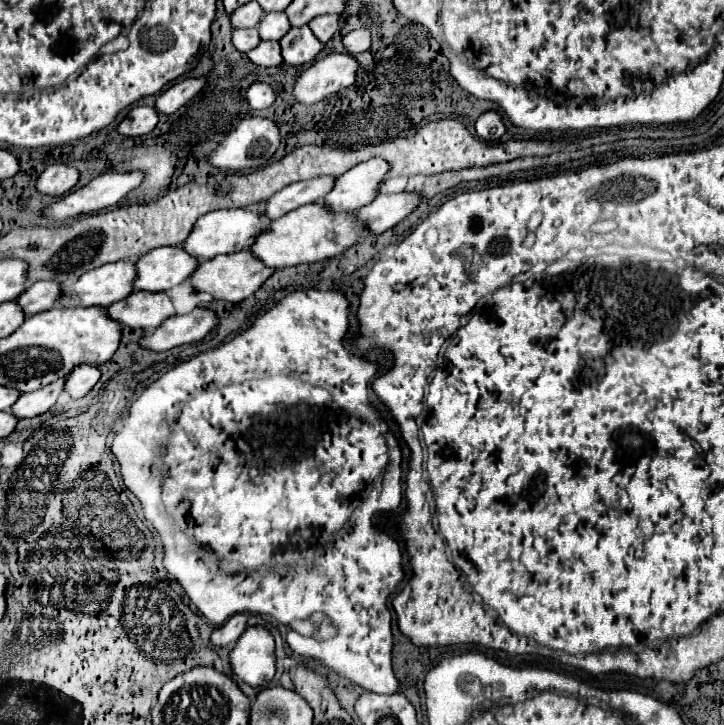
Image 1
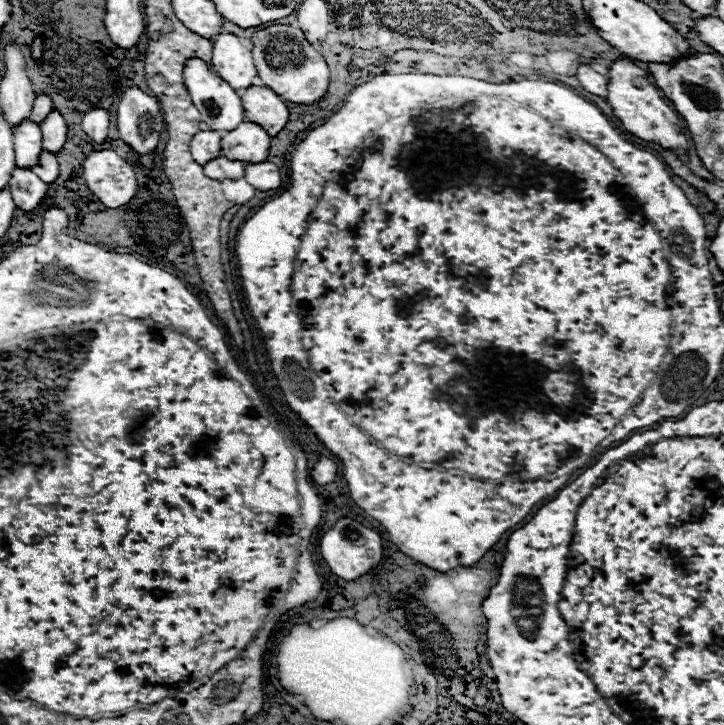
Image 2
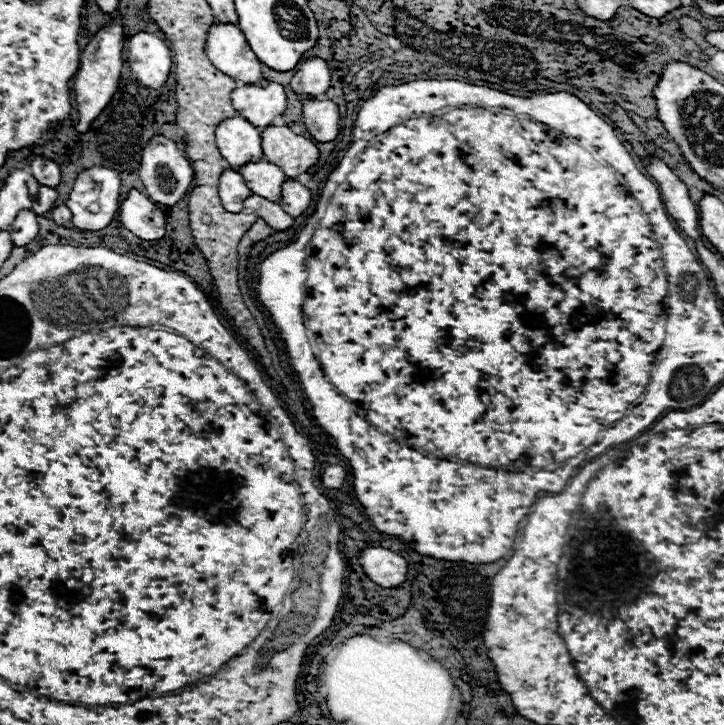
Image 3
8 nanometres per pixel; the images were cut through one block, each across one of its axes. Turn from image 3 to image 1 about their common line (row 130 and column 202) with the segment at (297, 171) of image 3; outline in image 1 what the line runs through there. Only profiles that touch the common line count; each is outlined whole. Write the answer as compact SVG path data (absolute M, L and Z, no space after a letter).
M242 250L242 252L216 256L212 260L200 262L200 266L190 276L190 286L194 288L194 292L212 294L214 300L224 300L224 302L236 304L236 302L242 302L248 296L252 296L262 286L262 282L266 278L270 278L272 272L274 272L274 268L260 264L260 260L256 260L248 250Z

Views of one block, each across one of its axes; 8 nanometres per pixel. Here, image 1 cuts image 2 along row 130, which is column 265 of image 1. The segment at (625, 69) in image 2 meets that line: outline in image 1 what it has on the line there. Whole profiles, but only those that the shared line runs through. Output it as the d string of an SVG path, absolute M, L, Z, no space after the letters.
M264 626L246 628L230 652L232 674L248 686L264 686L274 674L274 638Z

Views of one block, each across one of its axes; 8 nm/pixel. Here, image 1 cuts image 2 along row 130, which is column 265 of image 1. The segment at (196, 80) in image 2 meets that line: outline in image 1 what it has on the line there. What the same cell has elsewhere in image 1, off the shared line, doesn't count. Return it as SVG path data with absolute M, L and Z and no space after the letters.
M240 208L240 210L208 212L208 214L204 214L196 220L188 238L182 242L182 248L200 262L216 258L218 254L240 252L240 250L246 248L248 240L252 240L252 236L256 232L264 232L266 224L268 224L268 220L264 220L264 216L260 216L260 210L242 210Z

